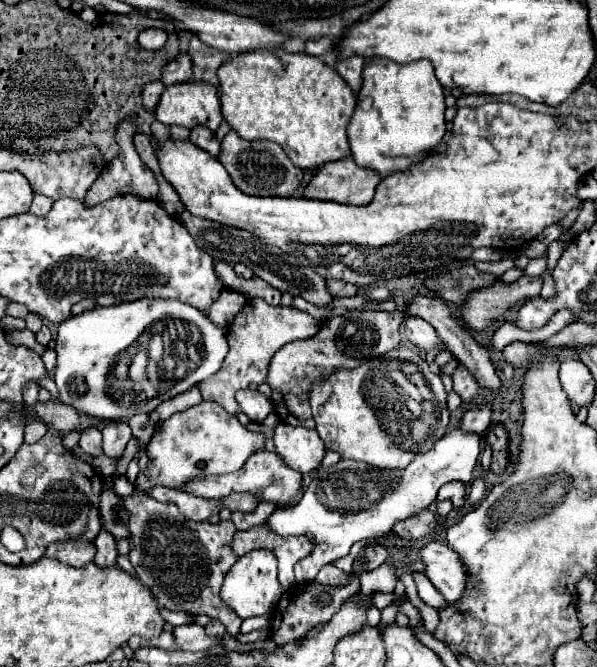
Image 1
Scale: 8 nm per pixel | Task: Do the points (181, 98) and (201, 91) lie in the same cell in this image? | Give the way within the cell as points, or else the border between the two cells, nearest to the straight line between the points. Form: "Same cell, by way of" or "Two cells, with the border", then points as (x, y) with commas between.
Same cell, by way of (192, 102)

